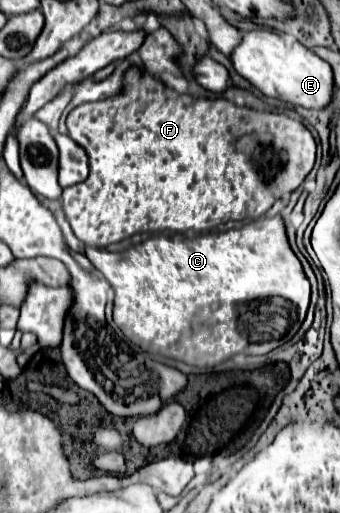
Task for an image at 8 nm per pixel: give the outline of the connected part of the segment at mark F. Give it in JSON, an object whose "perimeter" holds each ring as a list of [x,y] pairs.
{"perimeter":[[[130,70],[126,72],[126,90],[112,98],[112,100],[100,100],[96,104],[82,104],[78,108],[74,108],[68,114],[66,120],[68,126],[68,136],[80,144],[86,154],[88,154],[88,166],[90,166],[90,176],[88,180],[68,186],[62,192],[62,208],[66,214],[66,220],[70,222],[74,234],[86,244],[86,246],[96,246],[96,248],[106,248],[108,244],[120,242],[124,238],[130,238],[134,234],[140,232],[162,232],[162,230],[172,230],[172,232],[186,232],[186,230],[212,230],[218,224],[224,224],[228,220],[254,220],[264,216],[270,206],[286,192],[294,192],[304,178],[310,174],[312,166],[314,166],[314,158],[316,158],[316,142],[312,138],[312,134],[308,132],[308,128],[286,116],[286,114],[276,114],[276,112],[256,112],[250,108],[238,108],[236,104],[228,102],[228,100],[196,100],[188,94],[178,96],[176,92],[168,90],[162,82],[158,82],[156,78],[142,74],[138,70]]]}

